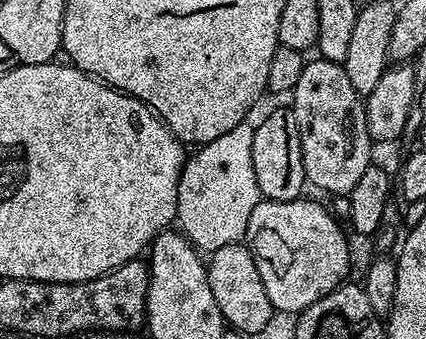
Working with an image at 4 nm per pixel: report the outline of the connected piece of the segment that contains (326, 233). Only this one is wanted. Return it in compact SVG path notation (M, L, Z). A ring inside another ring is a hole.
M307 197L290 201L261 201L254 213L250 213L246 246L254 257L254 265L258 265L258 274L262 276L262 285L266 285L266 294L270 296L273 312L304 311L349 278L348 239L340 227L343 227L341 220L325 204L323 207Z

